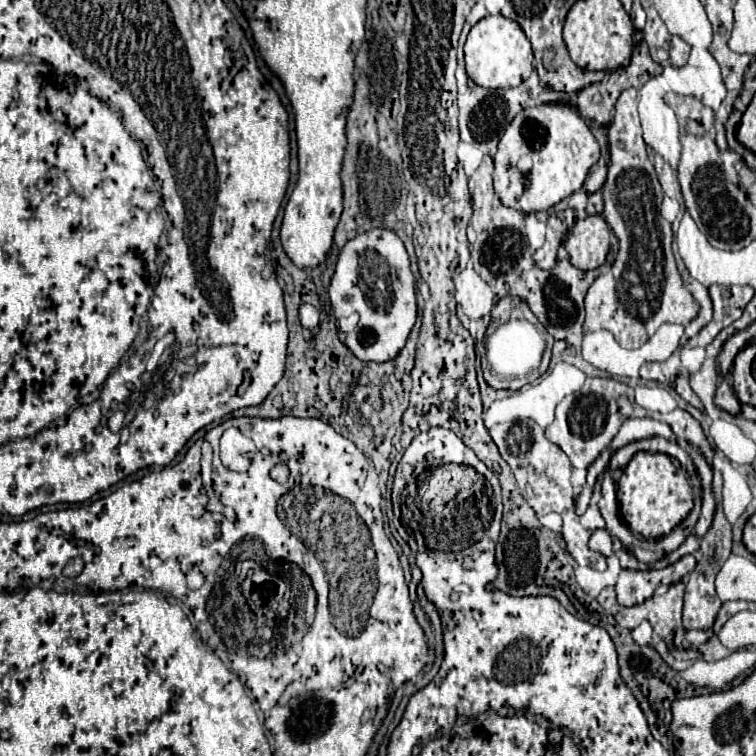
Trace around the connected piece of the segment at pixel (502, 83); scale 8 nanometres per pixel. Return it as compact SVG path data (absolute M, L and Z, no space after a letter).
M487 15L471 27L465 41L465 65L467 75L481 87L507 89L517 87L533 71L533 51L517 21L503 15Z

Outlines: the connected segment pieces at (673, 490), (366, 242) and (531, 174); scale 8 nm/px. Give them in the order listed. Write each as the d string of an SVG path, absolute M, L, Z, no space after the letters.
M649 451L637 453L623 469L623 475L617 481L617 501L627 527L645 539L665 537L687 517L689 509L693 509L691 485L683 471L669 455Z
M371 229L351 239L339 253L329 297L335 317L359 313L359 325L353 333L339 331L339 339L357 359L377 363L395 359L417 321L415 277L403 241L389 229Z
M545 103L539 107L523 109L507 127L503 139L499 141L499 149L495 153L495 173L493 183L499 199L503 205L513 209L521 209L523 213L531 211L545 211L551 209L555 203L565 199L567 195L581 189L587 171L599 159L599 143L595 141L591 129L587 127L585 119L565 103Z

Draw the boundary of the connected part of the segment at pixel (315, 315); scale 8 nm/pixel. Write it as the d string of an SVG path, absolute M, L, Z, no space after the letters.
M301 305L299 307L299 319L301 319L303 327L313 329L319 325L319 311L313 305Z

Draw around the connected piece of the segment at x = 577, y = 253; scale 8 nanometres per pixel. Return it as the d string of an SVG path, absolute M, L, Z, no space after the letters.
M601 215L577 219L563 245L573 267L583 271L597 269L609 253L609 225Z

